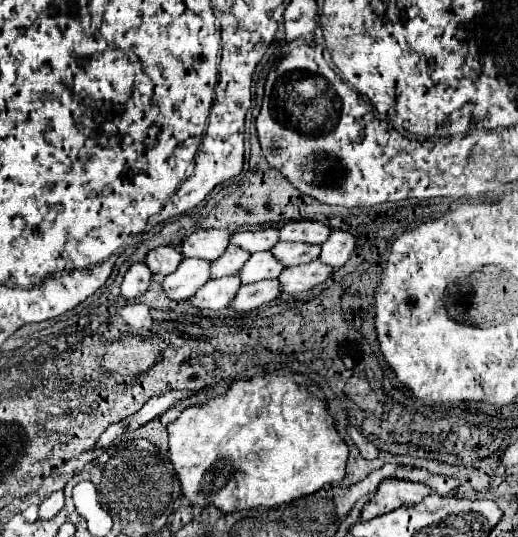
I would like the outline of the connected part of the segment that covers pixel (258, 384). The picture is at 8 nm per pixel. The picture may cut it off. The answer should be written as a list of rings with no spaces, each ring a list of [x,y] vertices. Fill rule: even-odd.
[[[279,371],[279,373],[265,373],[247,381],[235,381],[229,385],[227,393],[215,399],[209,399],[201,405],[193,405],[183,409],[183,413],[177,417],[177,421],[169,423],[167,431],[169,431],[169,461],[175,467],[177,479],[181,483],[181,493],[185,499],[189,499],[189,503],[193,507],[205,509],[209,505],[219,507],[223,513],[235,513],[235,511],[243,511],[243,509],[253,509],[253,507],[275,507],[281,503],[289,503],[293,499],[299,499],[303,495],[311,495],[315,491],[319,491],[325,483],[339,483],[345,477],[345,463],[347,463],[347,445],[341,441],[333,419],[327,415],[325,411],[325,401],[323,397],[315,397],[309,393],[307,389],[309,379],[305,375],[295,375],[289,371]]]

